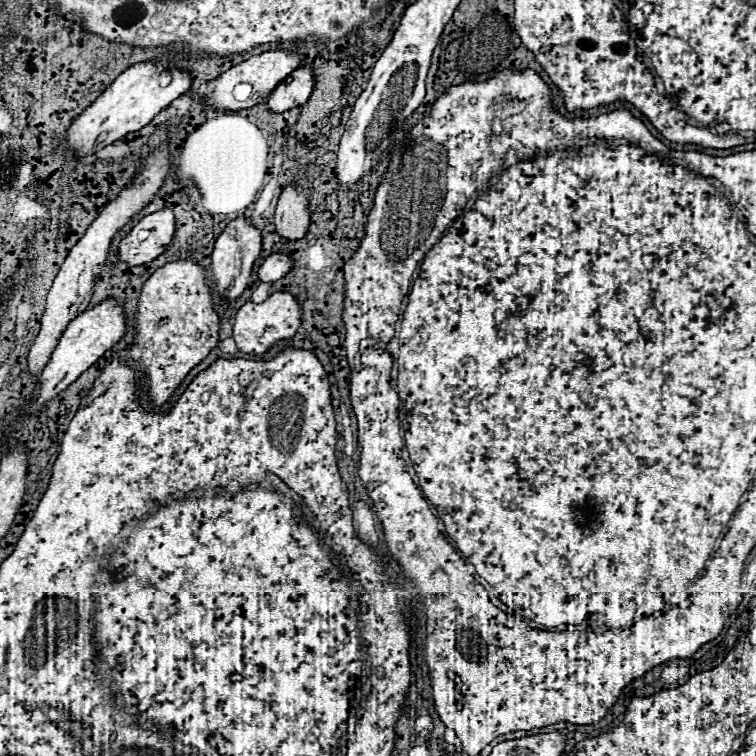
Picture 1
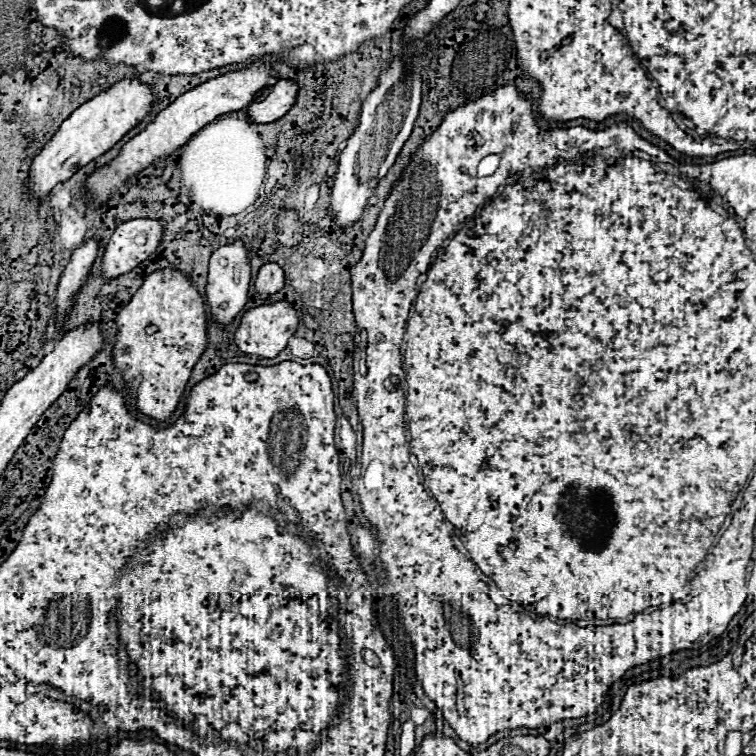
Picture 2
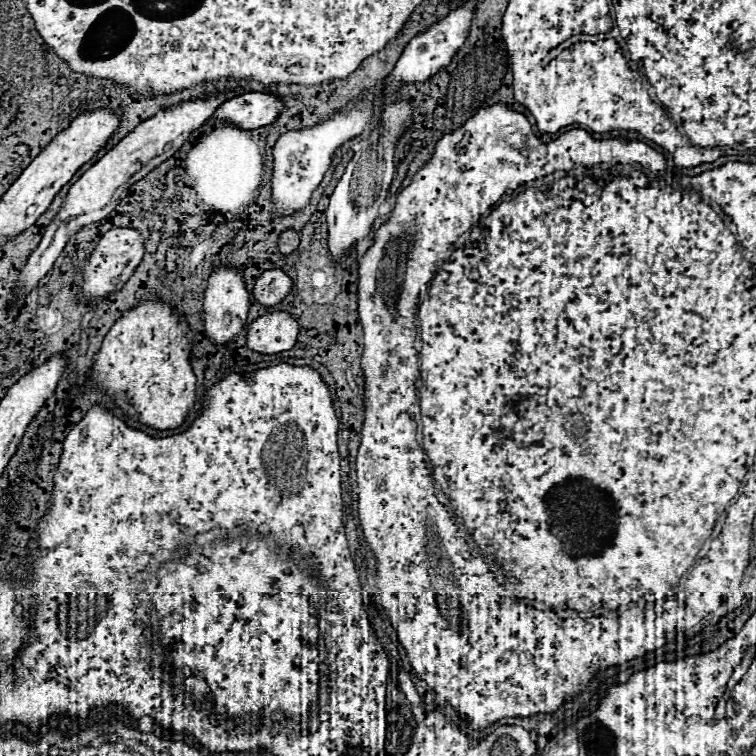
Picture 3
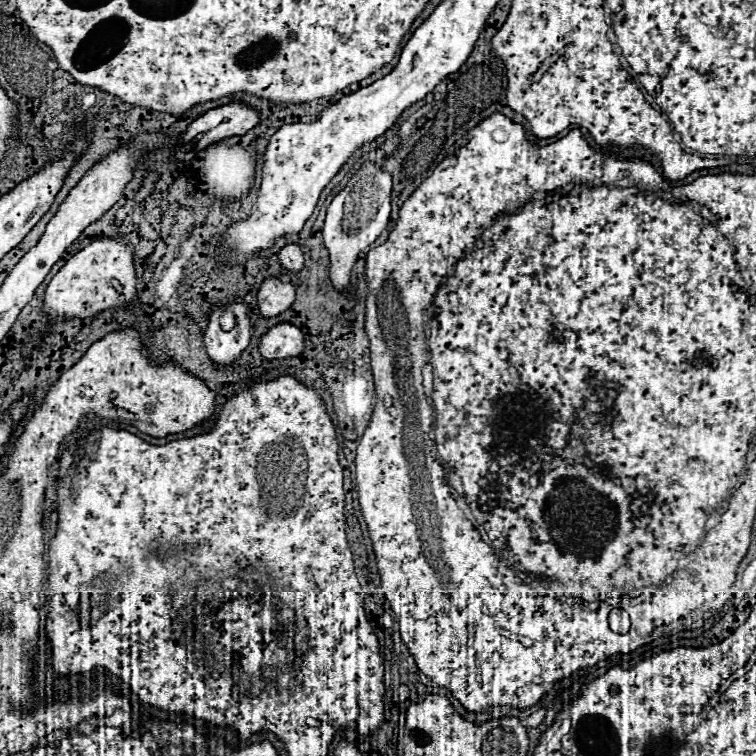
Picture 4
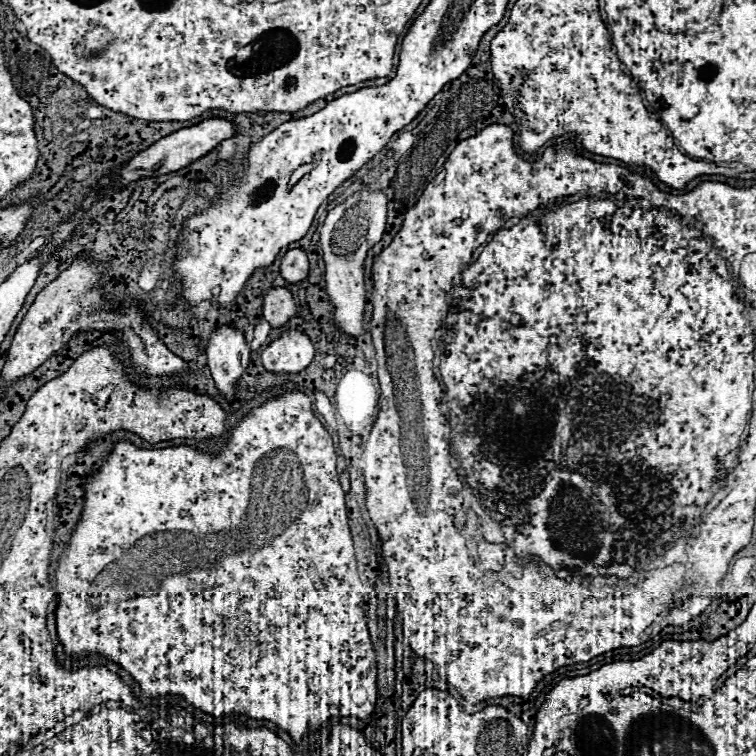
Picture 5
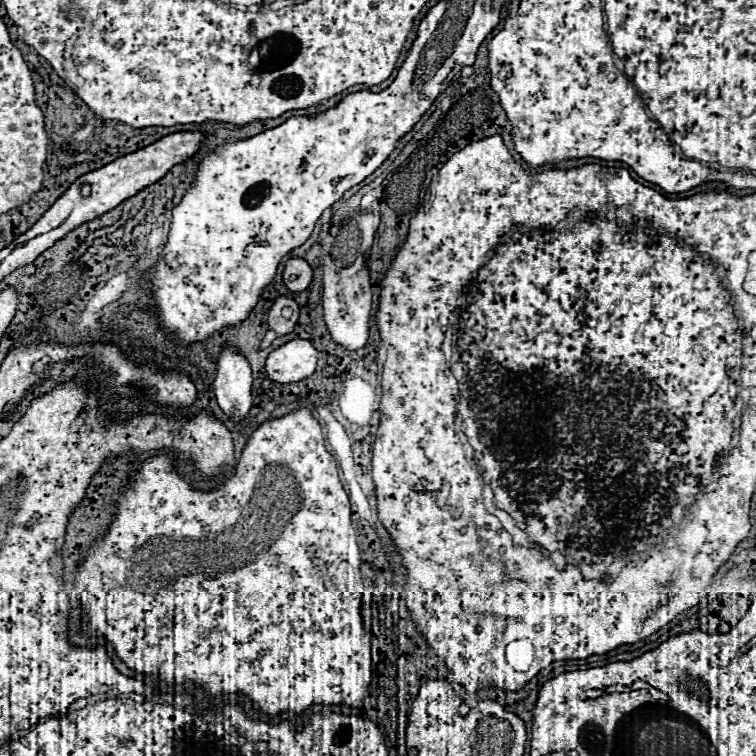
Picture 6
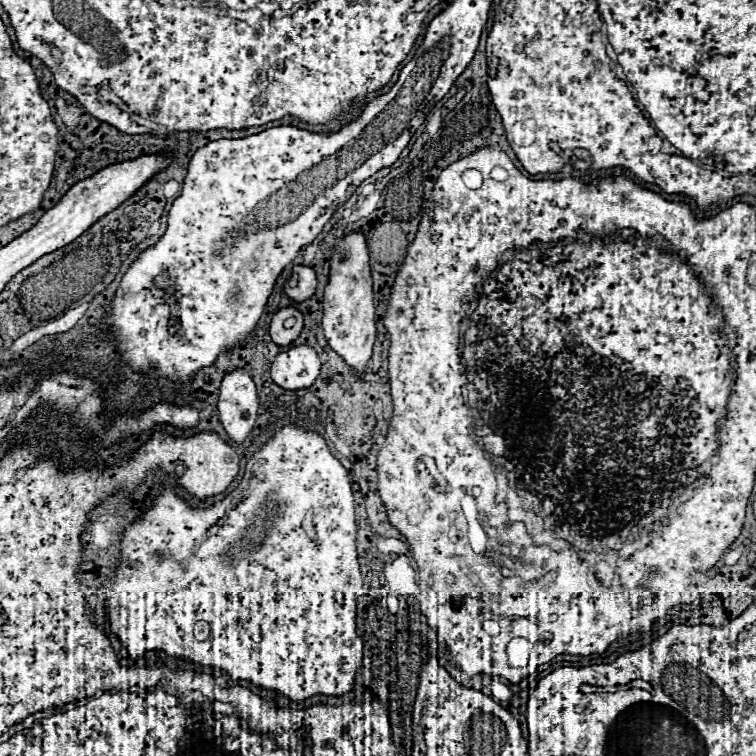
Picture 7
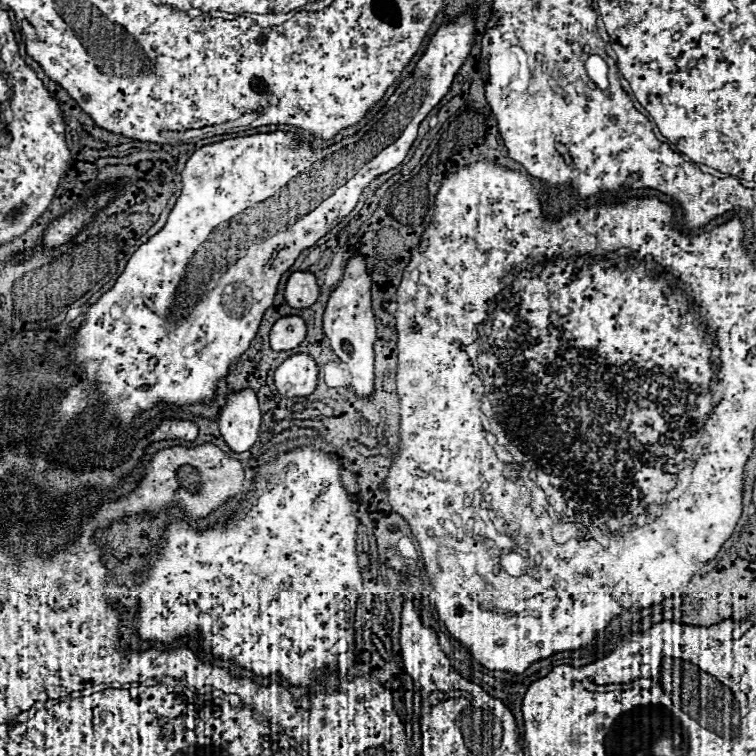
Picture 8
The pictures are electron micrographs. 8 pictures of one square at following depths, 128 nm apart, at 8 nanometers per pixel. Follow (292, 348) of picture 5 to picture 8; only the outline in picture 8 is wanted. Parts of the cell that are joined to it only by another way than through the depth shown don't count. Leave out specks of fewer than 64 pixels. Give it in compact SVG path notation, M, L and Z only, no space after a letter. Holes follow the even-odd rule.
M294 354L284 360L274 374L276 388L286 398L310 396L316 390L316 378L318 368L308 354Z

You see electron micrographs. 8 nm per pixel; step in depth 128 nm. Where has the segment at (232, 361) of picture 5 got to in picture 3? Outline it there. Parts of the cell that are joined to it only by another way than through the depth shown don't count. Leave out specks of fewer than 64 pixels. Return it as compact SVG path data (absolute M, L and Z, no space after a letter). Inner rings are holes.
M220 266L212 272L210 280L208 280L208 288L204 292L204 326L206 326L206 336L212 344L216 346L226 346L230 342L234 342L234 338L238 338L246 326L246 316L248 316L248 306L250 306L250 296L246 292L242 274L236 272L234 268L228 266ZM230 312L232 322L230 326L222 324L224 314Z

